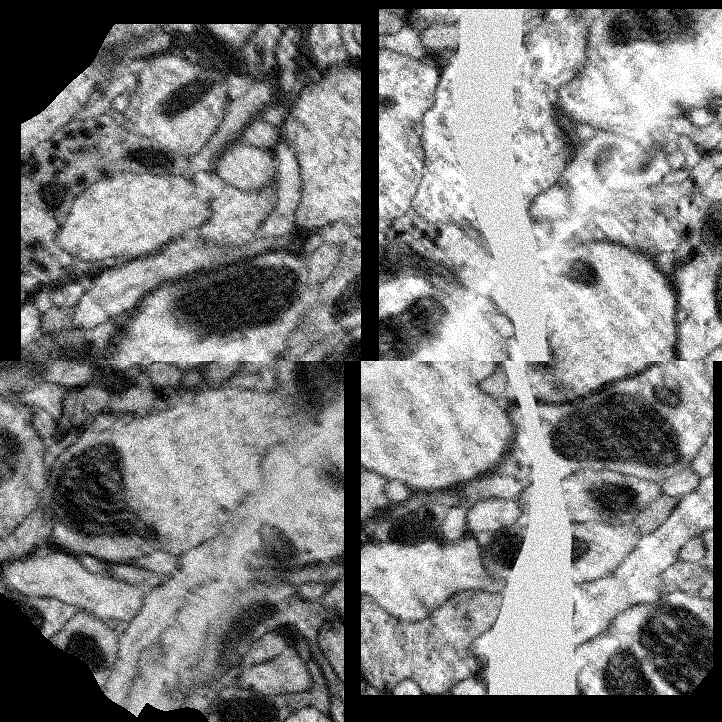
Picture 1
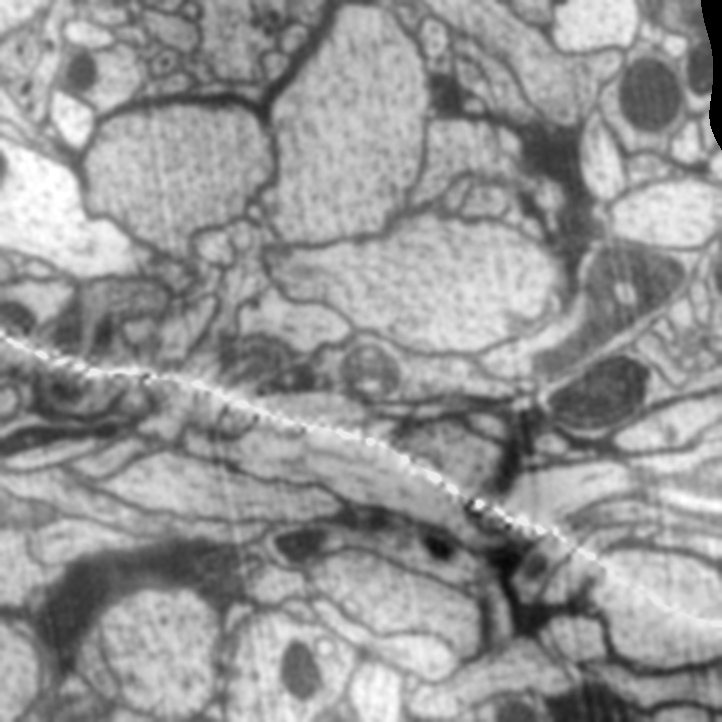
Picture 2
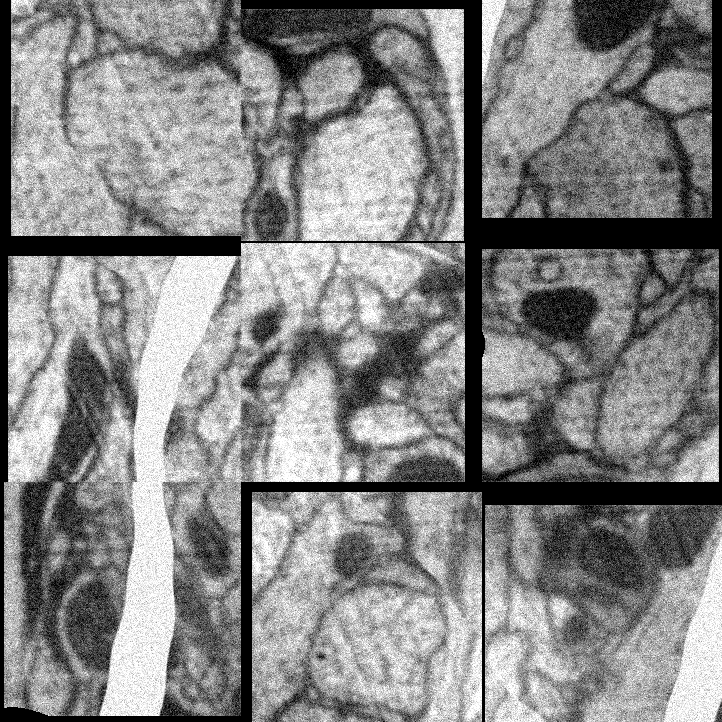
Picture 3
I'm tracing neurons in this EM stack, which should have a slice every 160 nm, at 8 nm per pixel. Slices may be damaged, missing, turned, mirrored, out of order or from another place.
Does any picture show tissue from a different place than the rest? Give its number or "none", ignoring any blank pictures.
none

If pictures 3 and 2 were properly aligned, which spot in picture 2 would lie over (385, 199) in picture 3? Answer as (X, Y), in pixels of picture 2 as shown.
(651, 569)

